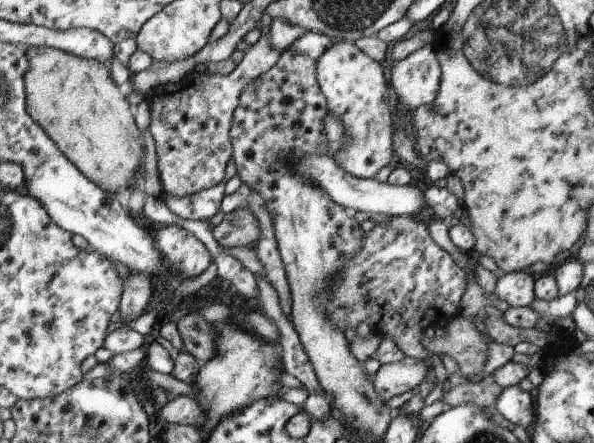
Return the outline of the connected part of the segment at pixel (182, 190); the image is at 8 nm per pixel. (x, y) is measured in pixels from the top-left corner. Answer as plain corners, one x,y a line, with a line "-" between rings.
263,31
250,41
243,59
228,75
211,75
200,68
176,83
159,87
146,99
151,119
148,130
155,142
161,193
182,197
214,187
223,180
232,151
230,122
241,91
273,67
279,57
280,53
271,47

